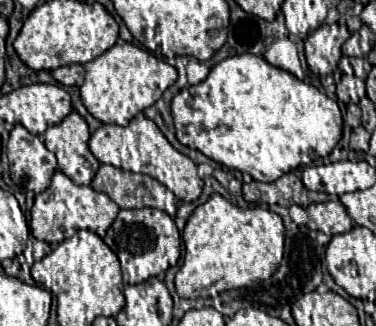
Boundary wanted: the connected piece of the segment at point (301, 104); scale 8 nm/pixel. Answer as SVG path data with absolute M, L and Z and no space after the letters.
M253 53L227 57L227 59L223 59L221 63L217 63L211 69L211 73L209 73L209 77L205 81L197 83L197 85L189 85L187 89L181 89L171 101L171 115L173 115L173 123L175 123L175 131L177 131L179 143L201 151L203 155L207 155L209 159L213 159L215 163L219 163L219 165L223 165L227 169L237 169L237 171L249 173L255 181L265 181L265 183L277 181L281 175L285 175L291 169L297 169L299 165L311 165L317 159L325 159L333 151L333 147L339 143L339 139L341 139L341 125L343 125L343 117L341 117L341 111L339 111L339 105L333 99L329 99L317 87L303 83L295 75L289 75L287 71L281 71L279 67L273 67L273 65L265 63L265 59L261 55L253 55Z

